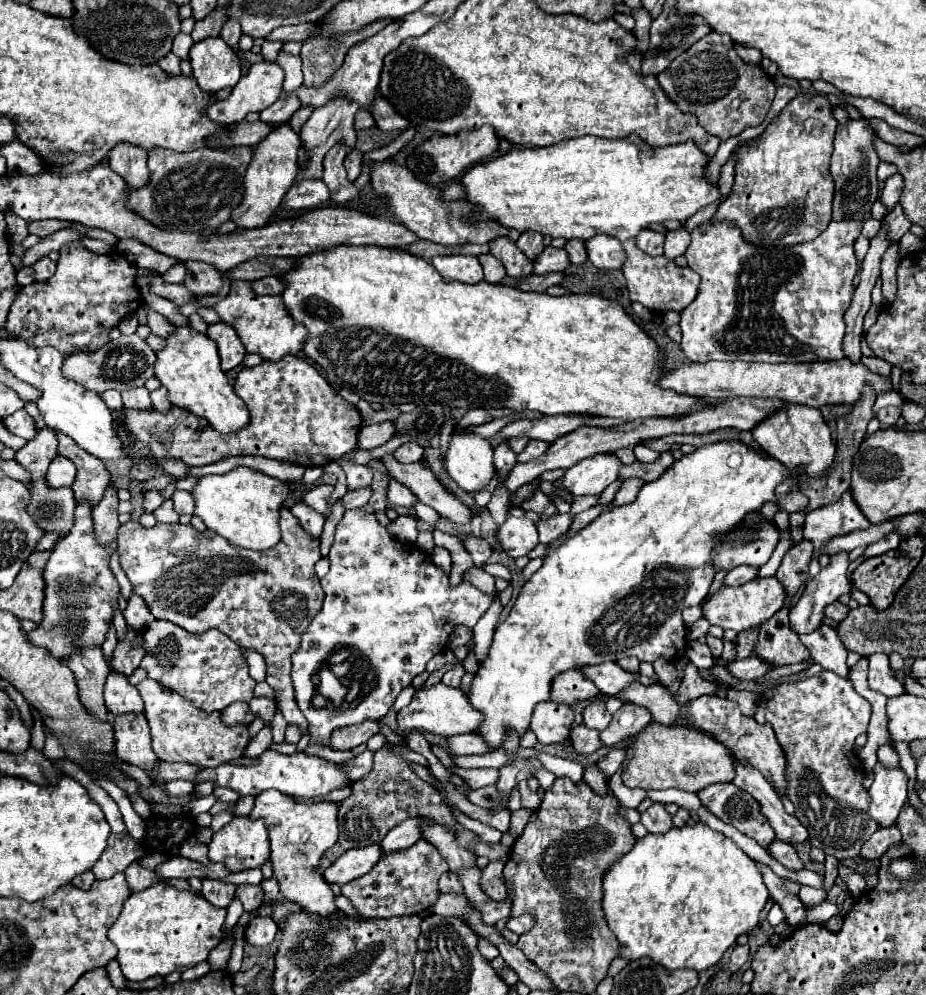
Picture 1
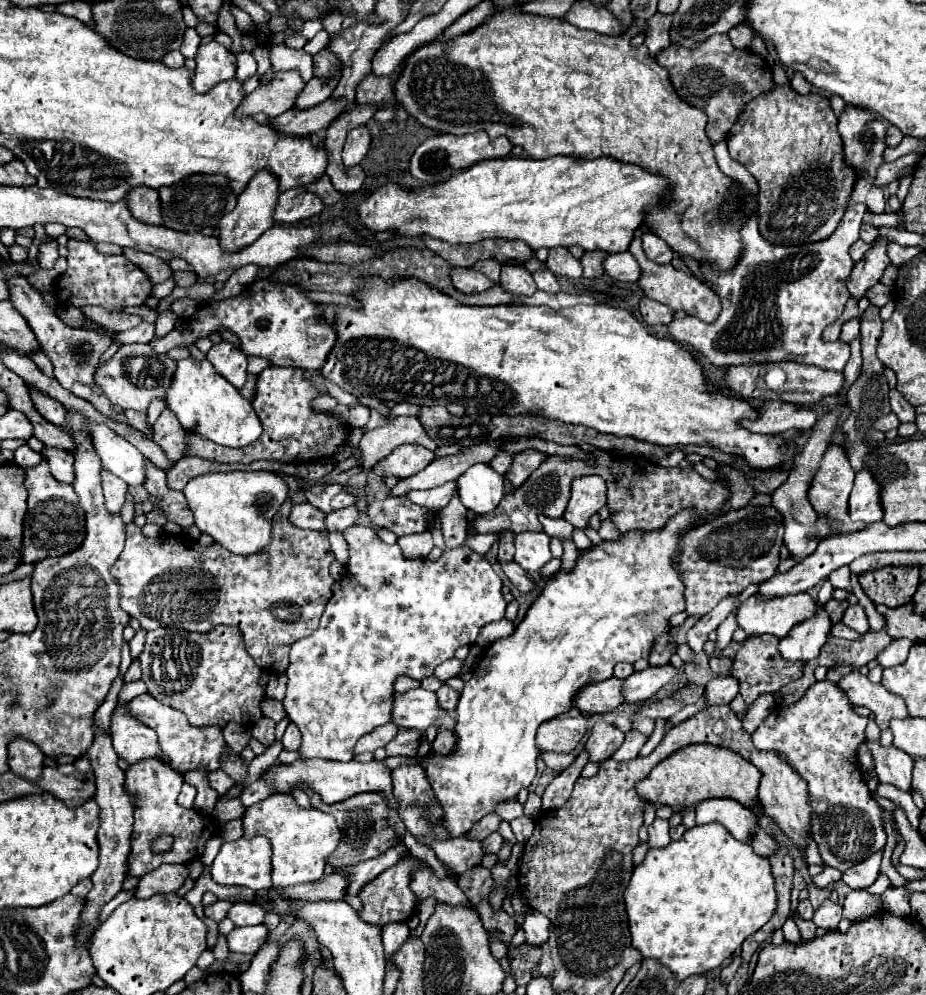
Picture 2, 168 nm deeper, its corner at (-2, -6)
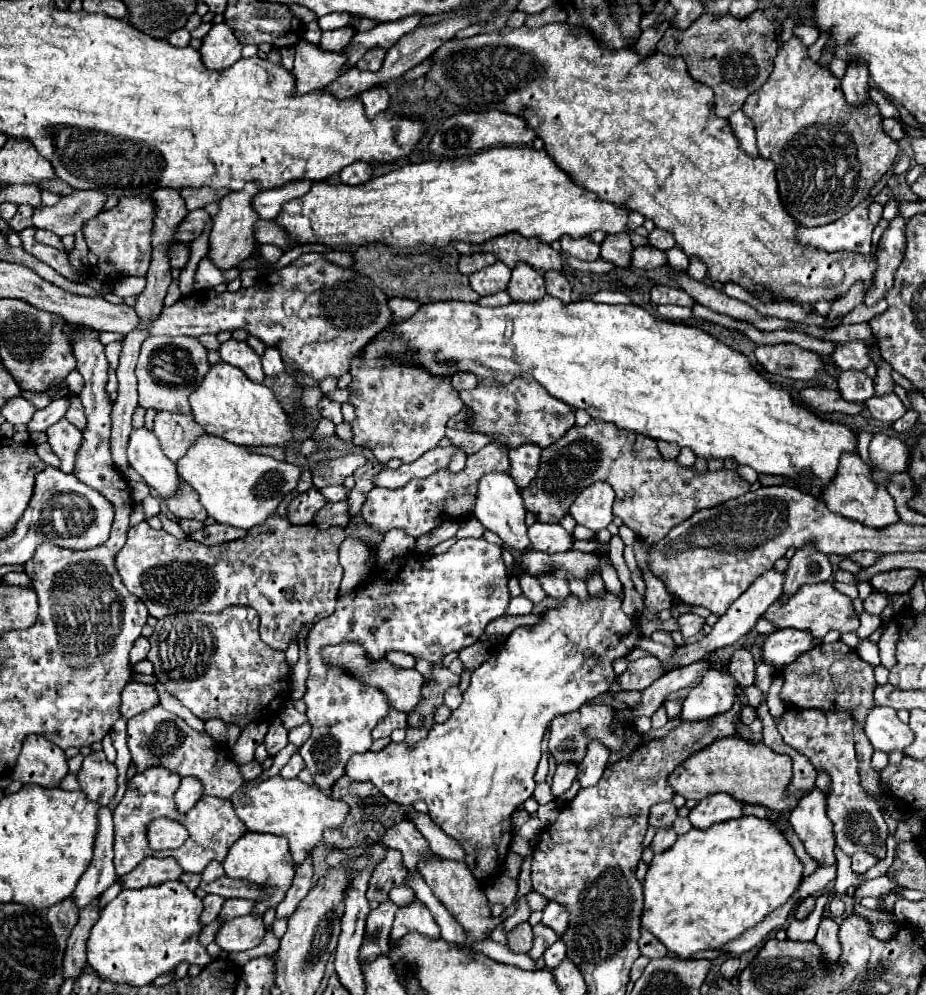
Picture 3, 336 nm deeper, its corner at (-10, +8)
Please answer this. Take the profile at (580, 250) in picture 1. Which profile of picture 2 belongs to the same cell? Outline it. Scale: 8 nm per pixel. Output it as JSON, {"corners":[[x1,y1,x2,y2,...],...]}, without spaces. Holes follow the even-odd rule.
{"corners":[[585,252,581,258,581,266,583,266,583,276,585,278,597,278,603,274,603,256,605,252]]}

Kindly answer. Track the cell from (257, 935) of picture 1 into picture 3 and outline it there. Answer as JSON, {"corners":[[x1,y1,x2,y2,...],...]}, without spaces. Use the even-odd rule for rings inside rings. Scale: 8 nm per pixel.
{"corners":[[239,916,235,920,223,922,215,934,215,944,225,952,249,950,261,944,265,936,265,924,255,916]]}

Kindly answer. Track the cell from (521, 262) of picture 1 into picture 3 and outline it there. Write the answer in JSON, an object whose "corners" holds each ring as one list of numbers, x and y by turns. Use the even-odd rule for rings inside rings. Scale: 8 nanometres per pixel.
{"corners":[[519,264,513,270,507,292,513,302,537,302,545,296,545,280,541,274,535,274,531,266]]}

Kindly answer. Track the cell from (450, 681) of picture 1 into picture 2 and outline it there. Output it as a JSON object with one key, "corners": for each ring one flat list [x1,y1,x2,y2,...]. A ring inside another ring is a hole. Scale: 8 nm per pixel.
{"corners":[[443,684,437,690,437,696,439,696,439,704,443,704,443,708,447,708,447,712,455,712,457,702,459,702,459,692,457,690,453,690,451,686]]}

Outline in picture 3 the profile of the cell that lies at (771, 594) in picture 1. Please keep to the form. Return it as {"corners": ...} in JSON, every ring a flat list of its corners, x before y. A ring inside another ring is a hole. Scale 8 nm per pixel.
{"corners":[[831,582,819,584,819,586,803,586,795,598,791,598,787,604,771,604,769,610,763,614,769,622,777,624,779,628,797,628,797,630,809,630,813,638,821,640,827,632,855,632,859,628,859,618,855,614,853,602,849,596,841,594]]}

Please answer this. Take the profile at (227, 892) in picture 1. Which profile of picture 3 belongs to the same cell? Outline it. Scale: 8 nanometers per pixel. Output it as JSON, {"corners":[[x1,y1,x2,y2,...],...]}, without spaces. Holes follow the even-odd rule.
{"corners":[[207,894,207,896,203,898,203,914,199,916,199,920,201,920,203,926,211,924,211,922,219,916,219,910,221,910,223,902,225,902,225,898,219,898,219,896,215,896,215,894]]}

